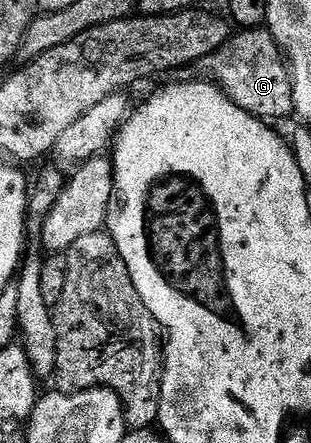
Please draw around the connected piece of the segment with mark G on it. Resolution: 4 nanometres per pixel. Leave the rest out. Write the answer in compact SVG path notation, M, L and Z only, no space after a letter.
M258 27L234 32L219 51L203 58L199 65L200 68L209 69L208 76L220 84L226 97L231 98L240 109L253 117L278 123L284 117L294 116L293 80L289 74L289 63L277 46L277 40L269 34L268 28Z

